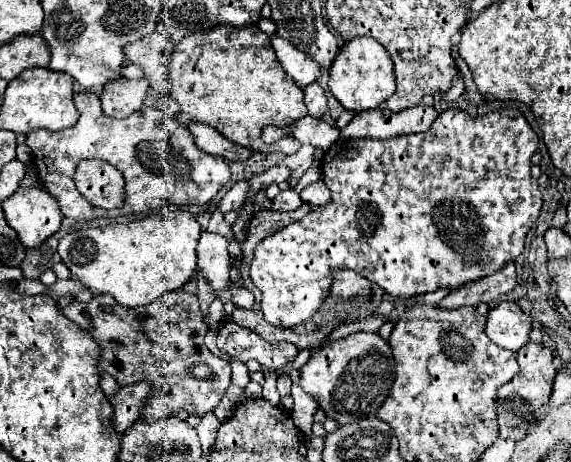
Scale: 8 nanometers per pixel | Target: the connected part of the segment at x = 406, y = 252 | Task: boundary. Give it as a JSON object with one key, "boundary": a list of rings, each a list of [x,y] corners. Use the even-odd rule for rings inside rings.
{"boundary":[[[451,107],[445,109],[443,113],[437,115],[433,125],[425,133],[413,133],[407,135],[405,139],[347,139],[343,141],[343,155],[341,155],[341,141],[331,147],[323,159],[321,159],[321,171],[323,171],[323,181],[331,189],[331,203],[325,207],[313,209],[309,215],[305,215],[301,221],[295,221],[271,235],[267,235],[263,241],[257,243],[255,247],[255,259],[251,263],[251,281],[253,285],[263,293],[261,301],[261,311],[267,323],[271,325],[283,325],[283,327],[293,327],[303,321],[307,321],[323,303],[327,297],[329,285],[331,285],[331,271],[333,269],[353,269],[359,271],[359,275],[375,281],[381,285],[391,297],[417,297],[425,295],[431,291],[437,291],[441,287],[451,287],[457,289],[469,281],[475,281],[479,277],[491,275],[499,271],[507,261],[513,261],[517,255],[523,251],[525,235],[531,229],[531,225],[537,221],[539,211],[541,211],[541,193],[537,181],[531,177],[531,157],[539,149],[539,137],[523,117],[519,109],[501,109],[493,111],[481,117],[471,117],[465,111]]]}

